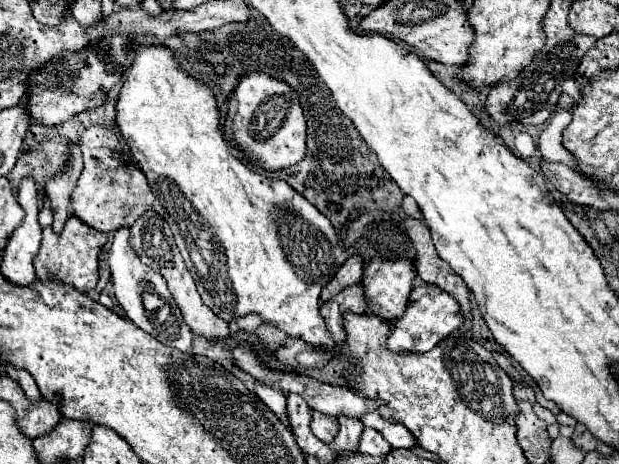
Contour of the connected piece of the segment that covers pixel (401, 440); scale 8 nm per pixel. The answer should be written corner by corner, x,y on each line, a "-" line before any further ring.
367,414
367,418
363,420
365,426
375,428
379,434
383,434
383,438
393,446
393,448
411,448
415,444
411,432
395,422
383,420
379,414

